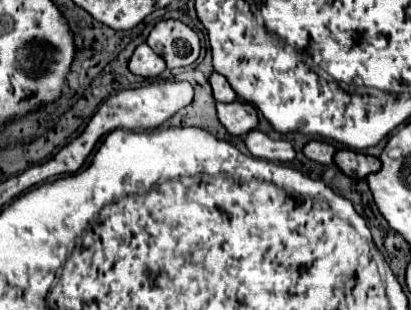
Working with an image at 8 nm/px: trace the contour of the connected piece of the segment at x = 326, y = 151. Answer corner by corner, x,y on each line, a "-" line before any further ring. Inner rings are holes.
309,141
309,143
303,147
303,153
305,153
305,157
309,157
309,159
313,159
313,161
333,163
335,147
333,147
331,143
325,143
325,141

